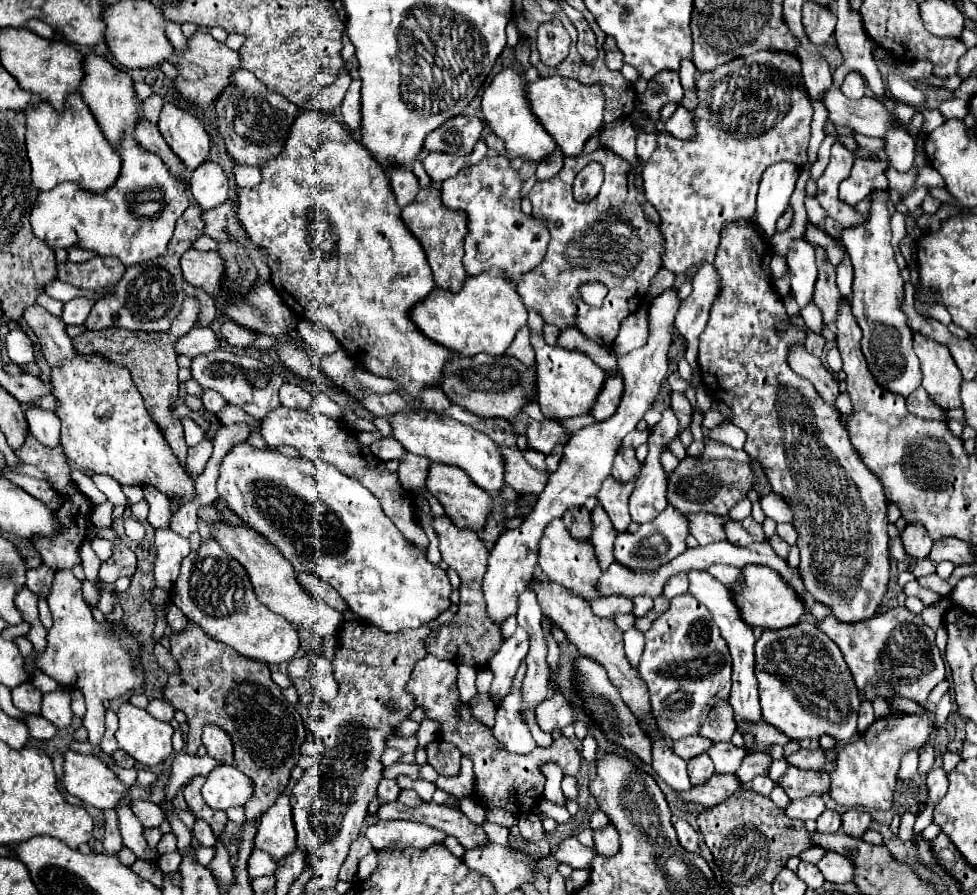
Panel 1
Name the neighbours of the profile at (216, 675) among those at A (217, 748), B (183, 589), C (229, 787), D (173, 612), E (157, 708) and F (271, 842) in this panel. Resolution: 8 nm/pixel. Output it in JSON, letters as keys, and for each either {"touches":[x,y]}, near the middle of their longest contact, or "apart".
{"A":{"touches":[226,733]},"B":{"touches":[227,644]},"C":{"touches":[251,780]},"D":{"touches":[182,628]},"E":{"touches":[169,702]},"F":{"touches":[269,808]}}

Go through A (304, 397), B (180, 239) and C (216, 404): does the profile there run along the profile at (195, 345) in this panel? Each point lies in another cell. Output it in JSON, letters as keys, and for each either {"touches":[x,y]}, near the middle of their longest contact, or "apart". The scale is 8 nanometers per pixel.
{"A":"apart","B":{"touches":[204,324]},"C":"apart"}

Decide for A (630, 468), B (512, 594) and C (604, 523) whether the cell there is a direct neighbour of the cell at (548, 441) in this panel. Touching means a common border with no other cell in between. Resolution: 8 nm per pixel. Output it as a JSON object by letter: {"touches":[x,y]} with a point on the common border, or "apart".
{"A":"apart","B":{"touches":[567,441]},"C":"apart"}

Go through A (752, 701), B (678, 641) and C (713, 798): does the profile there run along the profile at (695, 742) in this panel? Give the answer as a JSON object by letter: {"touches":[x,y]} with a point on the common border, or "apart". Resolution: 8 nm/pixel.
{"A":"apart","B":{"touches":[683,737]},"C":"apart"}

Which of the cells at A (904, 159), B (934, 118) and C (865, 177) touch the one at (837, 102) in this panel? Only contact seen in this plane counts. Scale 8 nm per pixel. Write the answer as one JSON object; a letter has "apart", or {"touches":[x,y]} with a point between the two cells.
{"A":{"touches":[903,130]},"B":{"touches":[923,121]},"C":"apart"}

